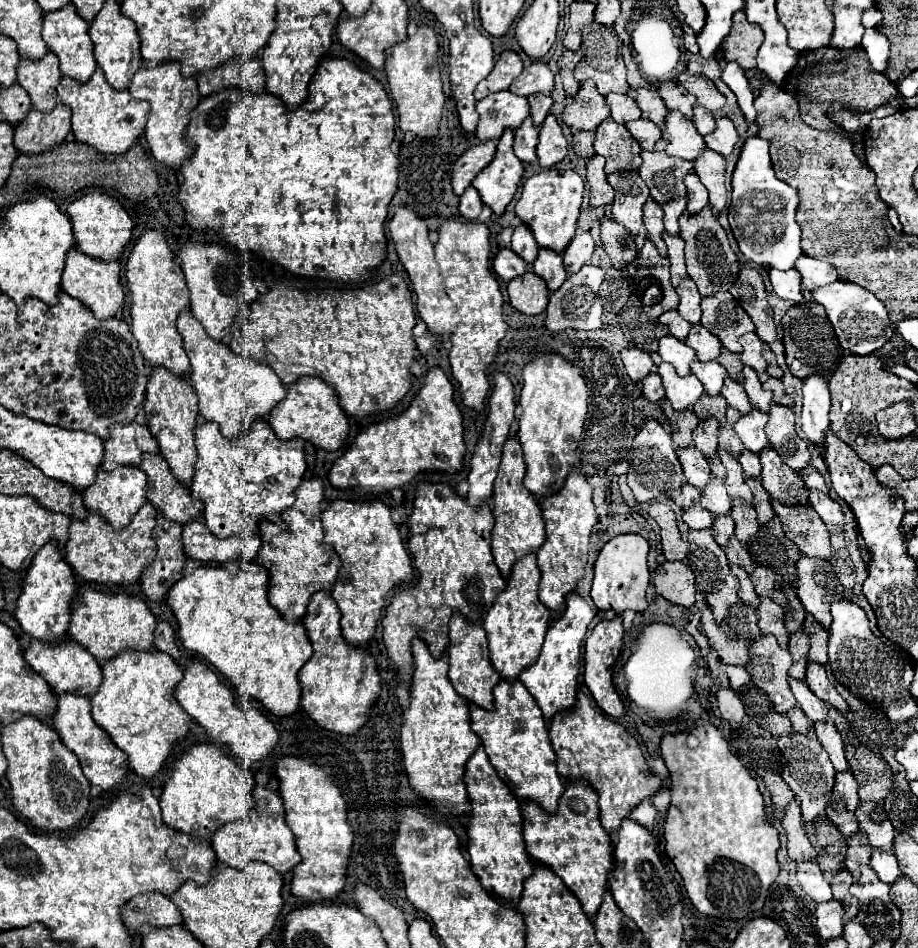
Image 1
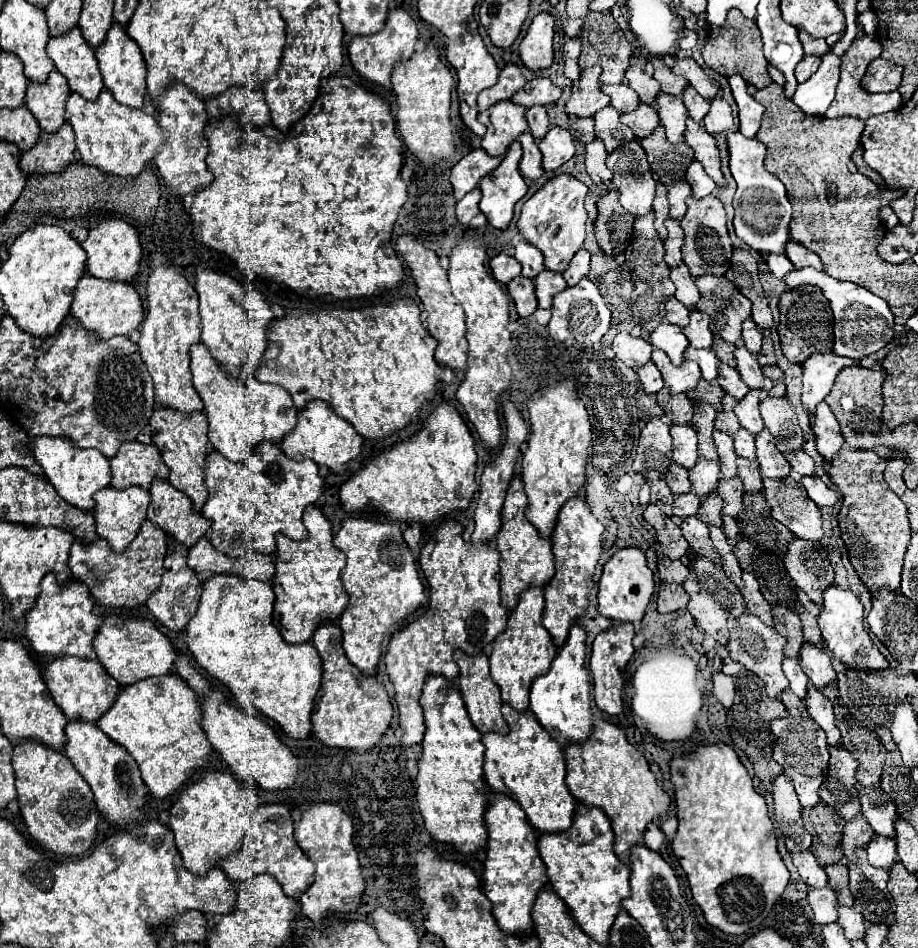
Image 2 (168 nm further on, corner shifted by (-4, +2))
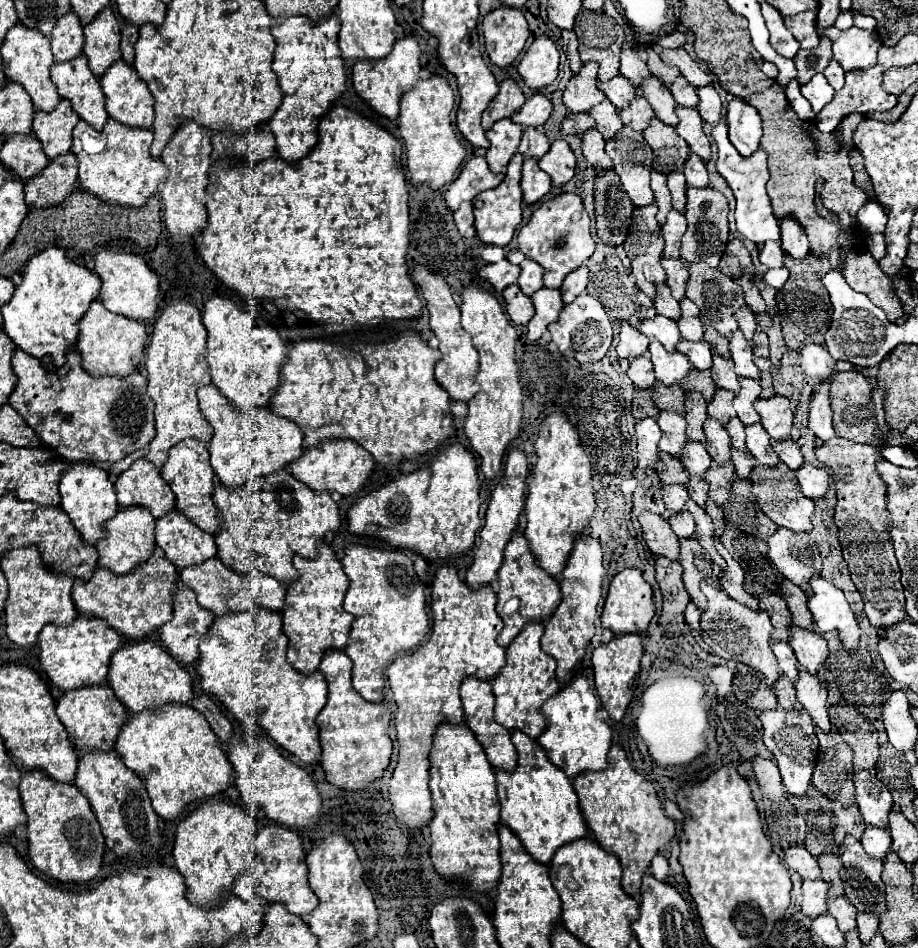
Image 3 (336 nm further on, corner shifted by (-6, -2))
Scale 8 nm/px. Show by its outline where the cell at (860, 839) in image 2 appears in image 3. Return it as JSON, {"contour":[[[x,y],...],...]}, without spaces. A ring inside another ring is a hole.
{"contour":[[[834,802],[832,812],[834,812],[834,842],[838,846],[844,844],[844,836],[848,836],[848,834],[854,836],[856,840],[862,838],[862,834],[866,830],[866,824],[864,824],[856,804],[844,808],[844,806]]]}

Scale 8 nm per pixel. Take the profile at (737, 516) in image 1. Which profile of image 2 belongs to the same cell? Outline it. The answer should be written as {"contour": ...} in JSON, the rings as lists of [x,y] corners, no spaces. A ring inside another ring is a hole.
{"contour":[[[734,476],[734,480],[722,478],[720,484],[718,484],[718,492],[716,494],[724,500],[724,508],[722,508],[724,514],[730,514],[732,518],[740,514],[744,488],[742,488],[742,480],[738,476]]]}

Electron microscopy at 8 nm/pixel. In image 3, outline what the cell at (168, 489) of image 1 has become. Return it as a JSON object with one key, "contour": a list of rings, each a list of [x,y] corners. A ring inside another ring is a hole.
{"contour":[[[178,508],[156,520],[156,544],[180,570],[216,556],[214,534],[202,532]]]}

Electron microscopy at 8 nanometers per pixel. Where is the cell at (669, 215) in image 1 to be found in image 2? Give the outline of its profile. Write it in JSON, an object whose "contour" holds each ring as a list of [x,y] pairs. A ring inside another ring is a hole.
{"contour":[[[676,182],[670,186],[668,200],[670,200],[670,218],[680,220],[686,214],[686,198],[692,194],[692,188],[688,182]]]}

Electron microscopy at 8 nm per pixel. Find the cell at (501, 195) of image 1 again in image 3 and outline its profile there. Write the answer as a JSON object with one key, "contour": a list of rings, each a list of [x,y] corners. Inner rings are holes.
{"contour":[[[514,154],[508,168],[506,168],[506,178],[504,182],[498,186],[498,188],[492,188],[492,190],[484,190],[480,192],[472,204],[474,204],[474,228],[476,228],[476,234],[482,242],[486,244],[496,244],[496,246],[506,246],[512,236],[514,236],[514,230],[516,226],[520,224],[522,220],[522,190],[520,190],[520,168],[522,168],[522,162],[524,162],[524,156],[522,154]]]}

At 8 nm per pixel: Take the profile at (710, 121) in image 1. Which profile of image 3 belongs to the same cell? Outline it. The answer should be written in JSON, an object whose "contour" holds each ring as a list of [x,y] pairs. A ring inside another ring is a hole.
{"contour":[[[678,76],[674,80],[674,84],[670,86],[670,92],[674,96],[674,100],[680,104],[680,106],[686,106],[686,108],[696,108],[698,106],[698,94],[696,94],[696,88],[692,88],[692,84],[688,84],[688,80],[684,76]]]}

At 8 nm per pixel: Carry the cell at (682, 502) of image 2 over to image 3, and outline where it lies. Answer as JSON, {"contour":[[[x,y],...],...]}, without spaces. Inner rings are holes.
{"contour":[[[662,486],[662,496],[664,496],[664,502],[666,502],[666,508],[670,512],[680,512],[684,510],[690,494],[684,486]]]}

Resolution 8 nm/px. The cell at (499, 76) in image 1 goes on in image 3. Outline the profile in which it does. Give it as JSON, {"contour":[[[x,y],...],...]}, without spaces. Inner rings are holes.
{"contour":[[[508,78],[508,80],[500,82],[500,92],[488,104],[488,110],[482,114],[482,126],[488,130],[496,120],[512,116],[512,112],[516,108],[520,108],[524,104],[524,100],[526,98],[524,98],[524,94],[522,94],[522,90],[520,90],[516,80]]]}

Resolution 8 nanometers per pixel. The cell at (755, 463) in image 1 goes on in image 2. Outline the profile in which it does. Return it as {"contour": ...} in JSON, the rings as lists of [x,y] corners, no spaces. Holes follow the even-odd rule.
{"contour":[[[740,428],[734,434],[734,448],[736,448],[736,454],[742,456],[742,458],[748,458],[748,460],[754,460],[756,458],[756,452],[754,452],[754,436],[750,432],[746,432],[744,428]]]}

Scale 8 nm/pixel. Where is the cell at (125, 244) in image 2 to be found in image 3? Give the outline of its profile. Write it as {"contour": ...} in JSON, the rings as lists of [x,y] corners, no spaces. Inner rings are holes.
{"contour":[[[100,246],[98,252],[94,254],[94,268],[102,280],[100,298],[108,310],[112,310],[114,314],[124,314],[128,318],[138,318],[138,320],[148,320],[156,314],[160,304],[158,278],[146,266],[146,260],[142,256],[124,252],[122,248]]]}

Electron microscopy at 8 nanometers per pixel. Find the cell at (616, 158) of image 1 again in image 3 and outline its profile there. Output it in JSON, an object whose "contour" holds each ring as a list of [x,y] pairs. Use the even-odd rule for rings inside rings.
{"contour":[[[604,100],[596,108],[592,108],[590,116],[596,120],[596,130],[604,136],[604,140],[614,138],[624,128],[622,120],[618,118],[618,110],[610,100]]]}

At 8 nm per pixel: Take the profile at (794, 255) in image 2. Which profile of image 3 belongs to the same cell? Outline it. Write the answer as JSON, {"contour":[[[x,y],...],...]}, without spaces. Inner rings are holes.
{"contour":[[[784,218],[780,222],[782,228],[782,248],[786,254],[792,258],[806,258],[810,248],[808,248],[808,238],[804,236],[804,230],[796,224],[792,218]]]}

